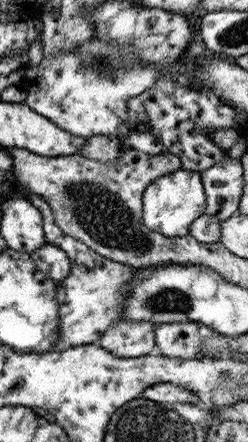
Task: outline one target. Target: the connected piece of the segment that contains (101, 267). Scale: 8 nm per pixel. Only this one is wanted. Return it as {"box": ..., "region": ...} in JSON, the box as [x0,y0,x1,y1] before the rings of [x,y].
{"box":[28,193,136,351],"region":[[[30,193],[28,201],[42,214],[42,232],[46,244],[54,244],[66,253],[70,260],[69,272],[64,279],[55,283],[52,293],[58,305],[58,340],[55,351],[71,347],[84,346],[98,339],[103,330],[116,322],[126,300],[126,288],[134,278],[136,268],[105,258],[91,250],[86,244],[62,232],[52,219],[52,210],[48,202],[40,195]]]}

